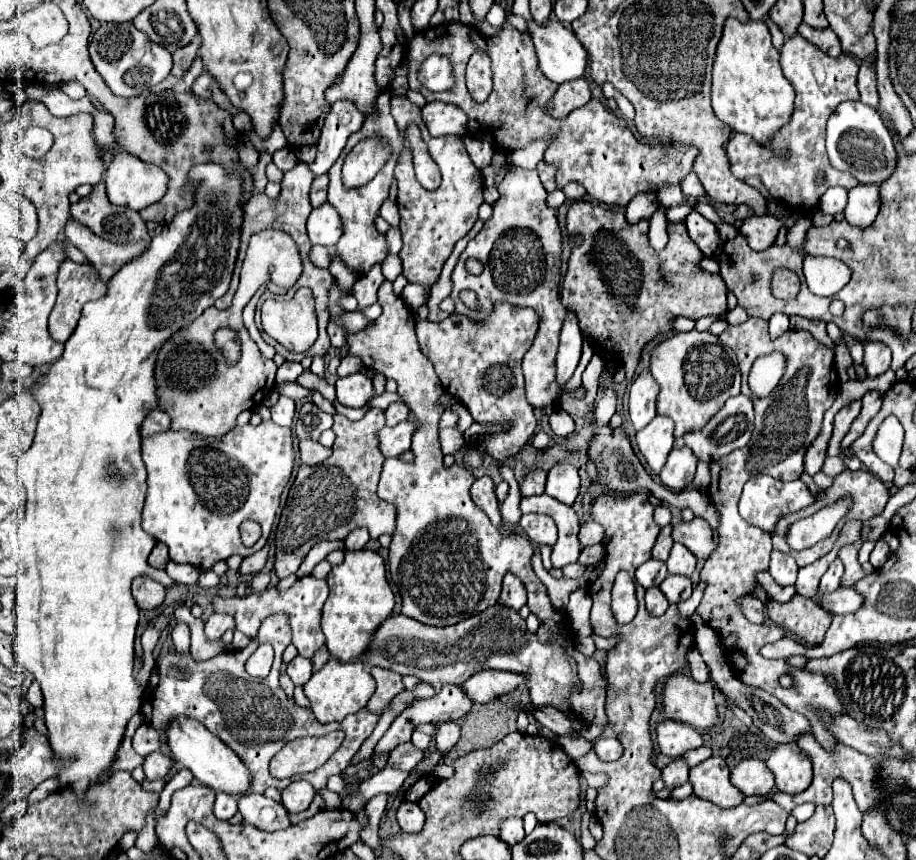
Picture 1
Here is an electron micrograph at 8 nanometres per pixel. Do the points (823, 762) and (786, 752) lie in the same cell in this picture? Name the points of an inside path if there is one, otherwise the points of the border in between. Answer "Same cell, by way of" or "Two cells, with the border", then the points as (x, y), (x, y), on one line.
Two cells, with the border (776, 790), (785, 794), (795, 795), (805, 791), (811, 785), (813, 779), (811, 759), (795, 742)

